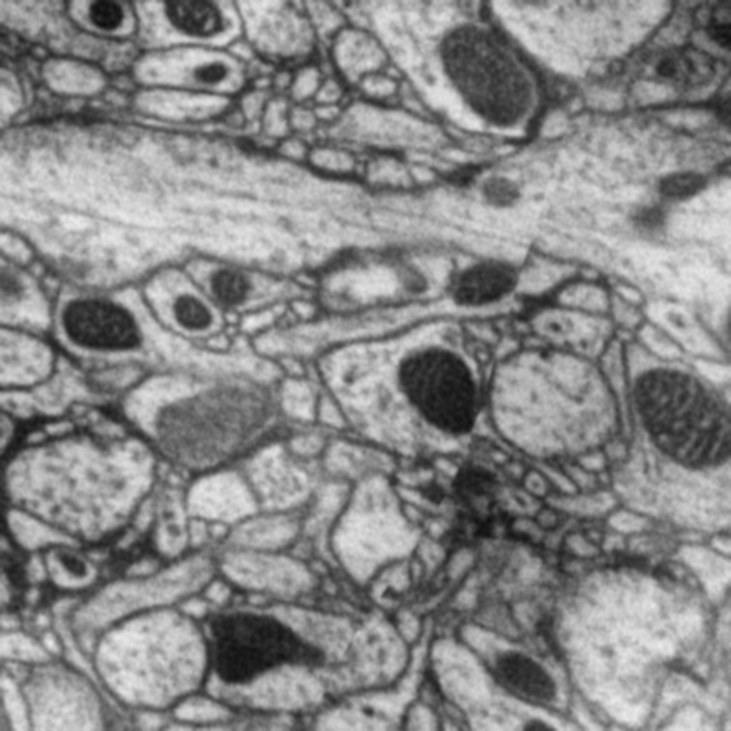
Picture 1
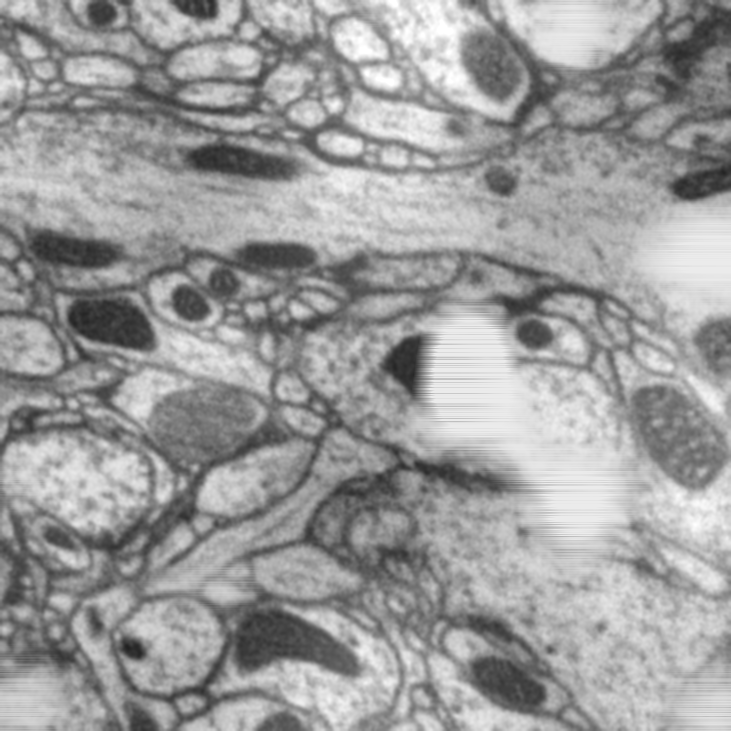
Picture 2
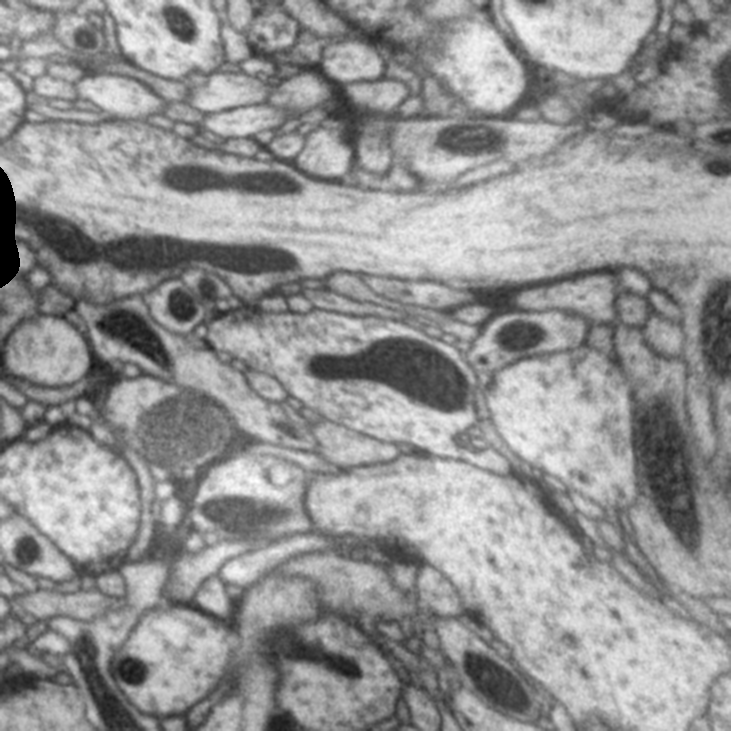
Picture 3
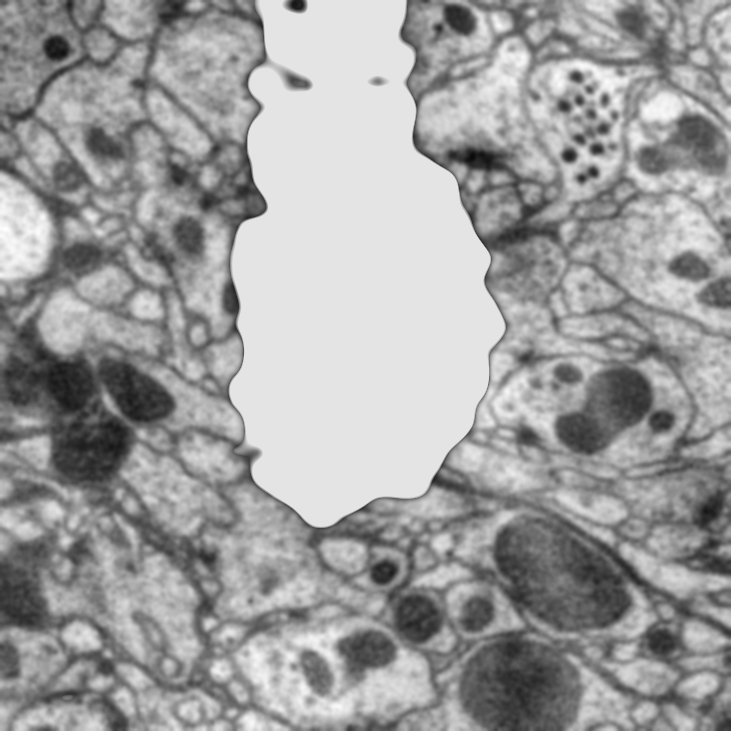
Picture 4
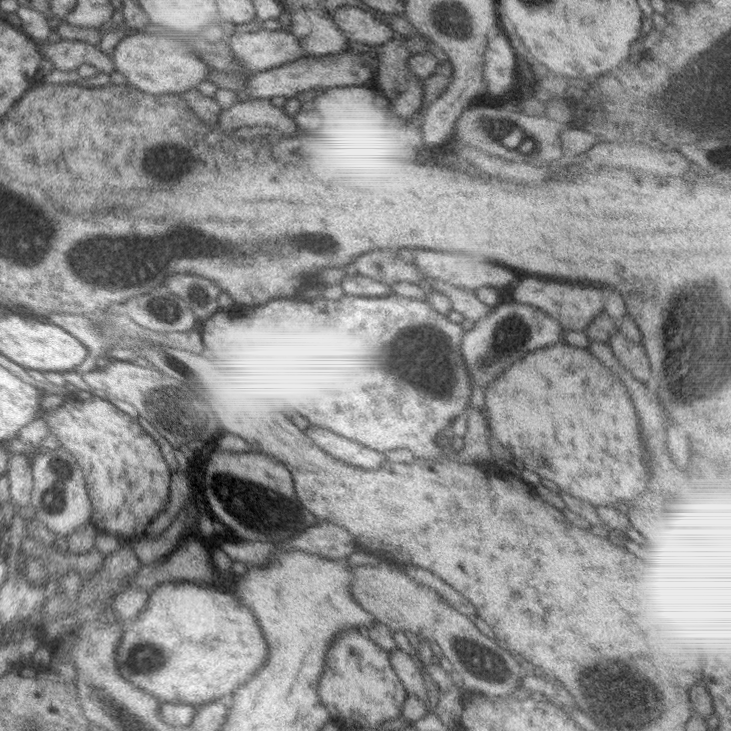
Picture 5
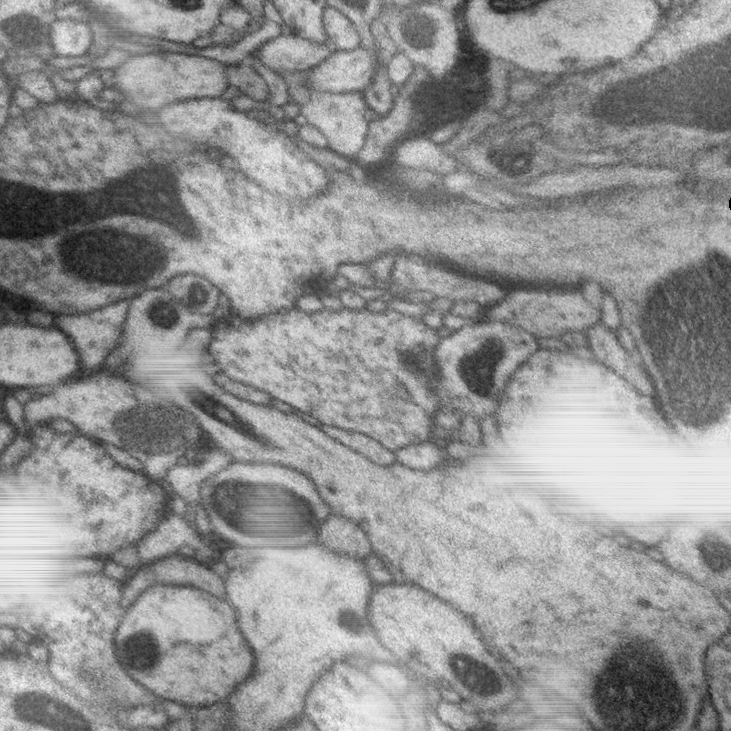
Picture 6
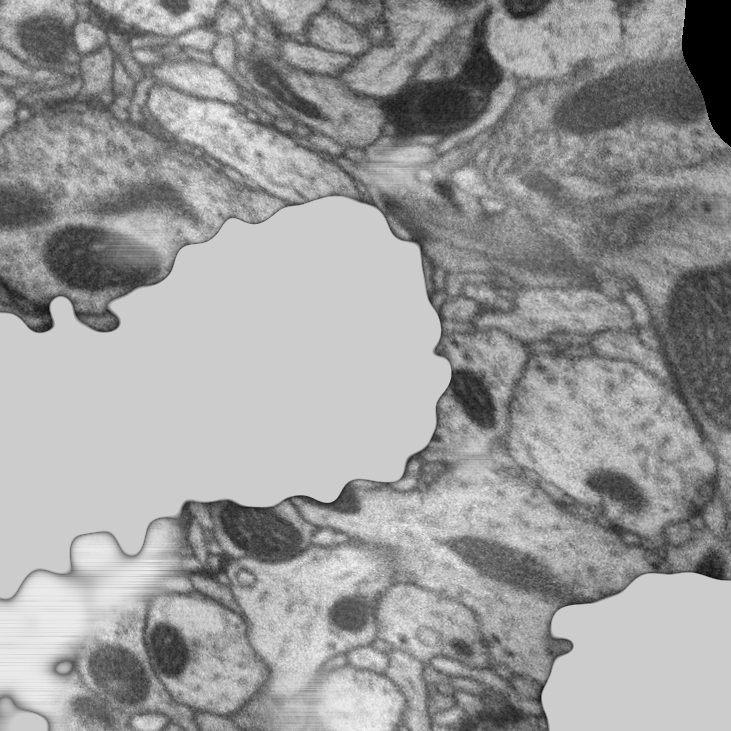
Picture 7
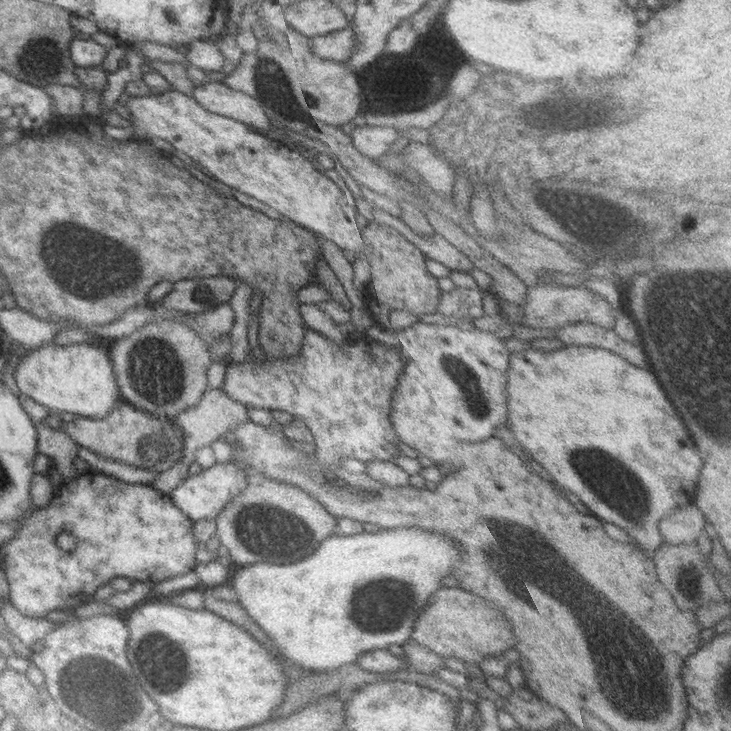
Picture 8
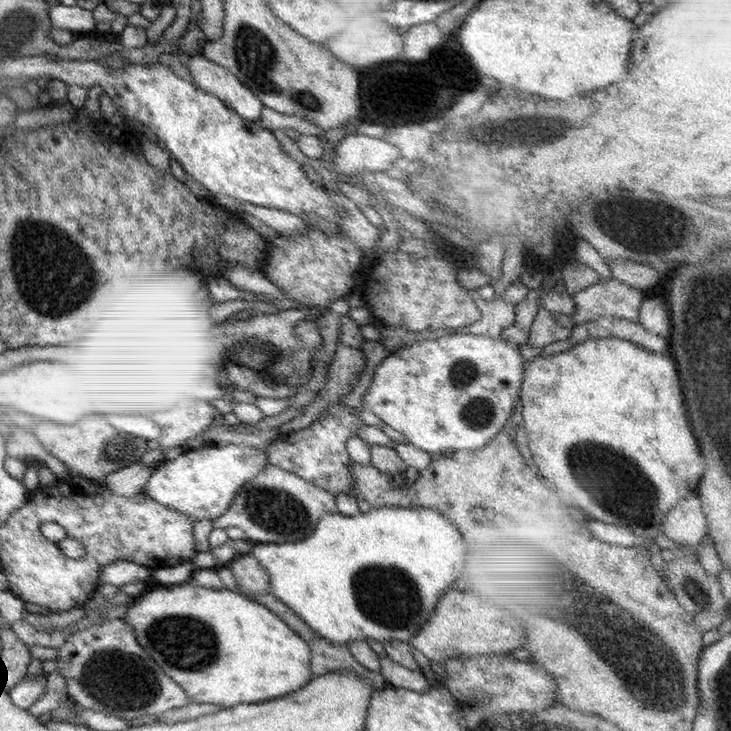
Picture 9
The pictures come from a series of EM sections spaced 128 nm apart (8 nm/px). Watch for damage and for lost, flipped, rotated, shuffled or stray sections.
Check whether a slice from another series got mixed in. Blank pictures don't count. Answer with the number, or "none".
4

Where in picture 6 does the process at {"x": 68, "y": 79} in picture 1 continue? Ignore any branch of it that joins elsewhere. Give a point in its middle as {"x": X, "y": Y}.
{"x": 151, "y": 80}

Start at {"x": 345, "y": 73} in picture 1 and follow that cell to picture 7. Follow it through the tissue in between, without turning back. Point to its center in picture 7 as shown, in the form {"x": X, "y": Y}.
{"x": 327, "y": 32}

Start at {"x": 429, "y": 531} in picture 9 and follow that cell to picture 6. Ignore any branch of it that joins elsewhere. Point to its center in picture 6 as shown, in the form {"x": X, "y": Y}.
{"x": 301, "y": 609}

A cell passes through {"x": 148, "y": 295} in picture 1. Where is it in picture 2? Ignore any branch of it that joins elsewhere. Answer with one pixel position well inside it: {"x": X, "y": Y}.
{"x": 172, "y": 297}

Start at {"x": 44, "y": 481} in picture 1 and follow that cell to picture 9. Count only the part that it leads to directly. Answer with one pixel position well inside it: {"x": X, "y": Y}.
{"x": 126, "y": 528}

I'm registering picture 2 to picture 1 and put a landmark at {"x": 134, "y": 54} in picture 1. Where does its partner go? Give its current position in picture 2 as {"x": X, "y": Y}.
{"x": 139, "y": 43}

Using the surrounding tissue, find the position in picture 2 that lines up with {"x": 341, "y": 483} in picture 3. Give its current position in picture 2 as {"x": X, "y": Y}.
{"x": 340, "y": 494}

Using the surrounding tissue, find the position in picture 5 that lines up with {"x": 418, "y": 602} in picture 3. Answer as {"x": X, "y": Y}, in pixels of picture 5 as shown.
{"x": 415, "y": 599}

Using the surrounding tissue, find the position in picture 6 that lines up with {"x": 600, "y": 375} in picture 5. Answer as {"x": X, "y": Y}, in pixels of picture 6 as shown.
{"x": 606, "y": 387}

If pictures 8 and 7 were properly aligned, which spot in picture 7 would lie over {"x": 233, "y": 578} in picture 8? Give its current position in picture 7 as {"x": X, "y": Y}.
{"x": 228, "y": 570}

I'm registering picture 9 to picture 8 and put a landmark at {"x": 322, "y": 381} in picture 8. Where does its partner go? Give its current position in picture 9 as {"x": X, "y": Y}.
{"x": 310, "y": 367}

